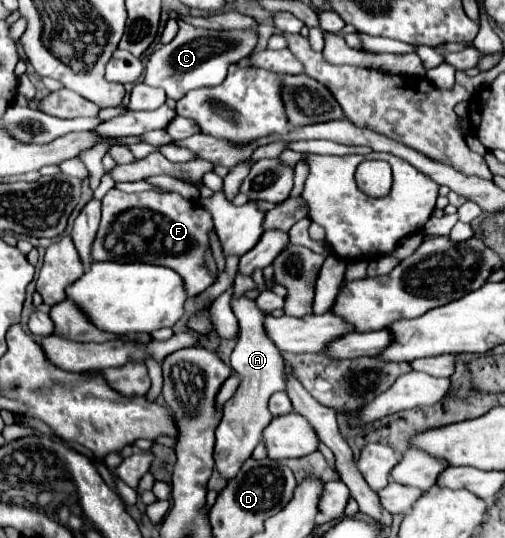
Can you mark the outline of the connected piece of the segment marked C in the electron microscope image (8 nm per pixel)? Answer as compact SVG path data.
M185 21L179 23L179 33L167 45L161 45L147 57L145 83L159 87L167 93L169 99L181 99L187 91L195 87L213 87L227 77L227 67L249 57L257 45L255 31L209 31L197 29Z

